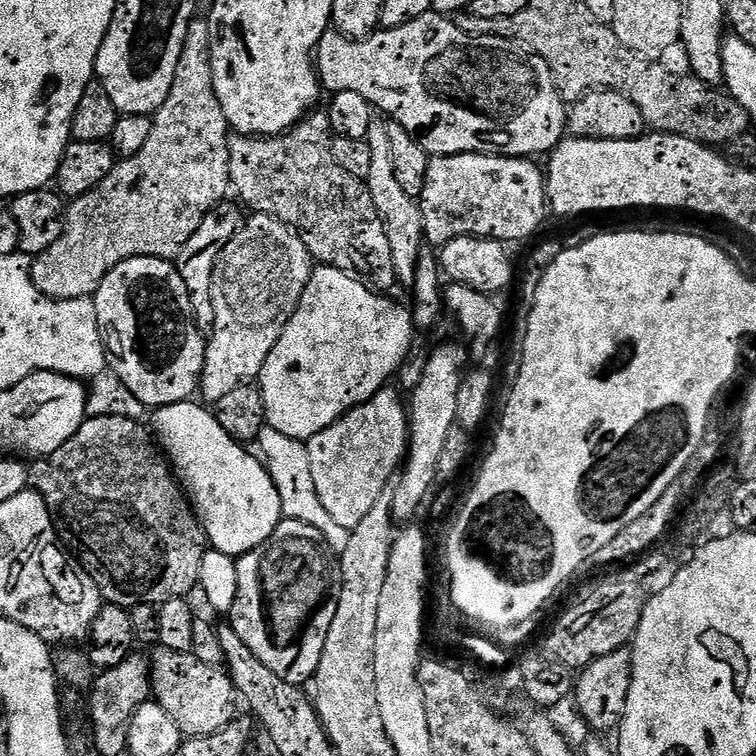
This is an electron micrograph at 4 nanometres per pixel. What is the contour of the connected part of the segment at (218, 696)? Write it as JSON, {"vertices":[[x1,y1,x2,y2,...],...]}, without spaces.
{"vertices":[[172,648,151,649,150,692,155,703,170,714,185,737,214,735,222,732,237,715,238,693,223,667,200,662,191,651,175,652]]}

